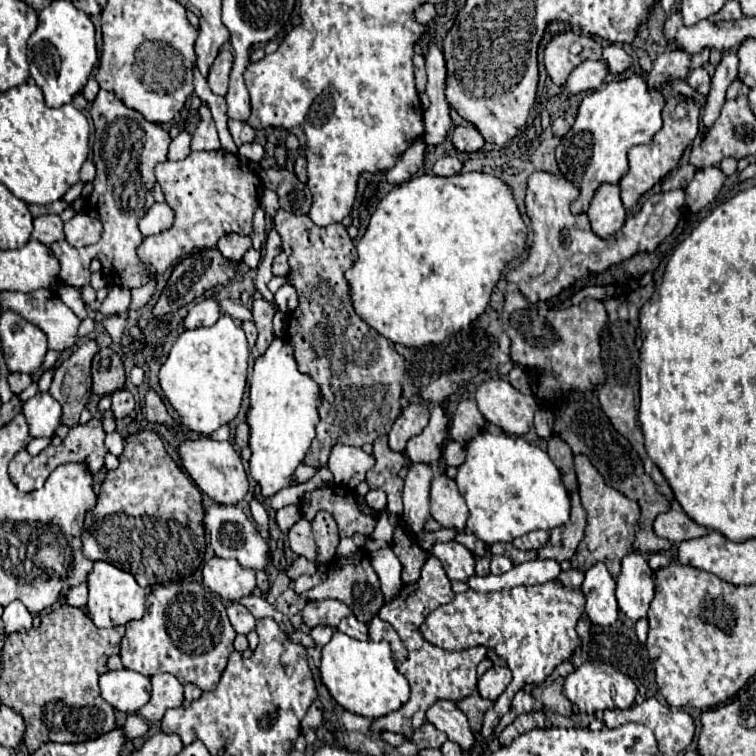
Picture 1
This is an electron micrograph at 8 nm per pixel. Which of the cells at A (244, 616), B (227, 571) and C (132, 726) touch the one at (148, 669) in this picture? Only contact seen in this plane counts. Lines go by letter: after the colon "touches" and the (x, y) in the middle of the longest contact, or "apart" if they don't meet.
A: touches (229, 620)
B: touches (212, 591)
C: apart

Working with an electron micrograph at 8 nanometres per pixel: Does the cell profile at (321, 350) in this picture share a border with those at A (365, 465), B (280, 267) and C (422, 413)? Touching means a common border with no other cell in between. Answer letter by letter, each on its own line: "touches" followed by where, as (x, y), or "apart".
A: touches (338, 444)
B: touches (287, 261)
C: touches (395, 419)

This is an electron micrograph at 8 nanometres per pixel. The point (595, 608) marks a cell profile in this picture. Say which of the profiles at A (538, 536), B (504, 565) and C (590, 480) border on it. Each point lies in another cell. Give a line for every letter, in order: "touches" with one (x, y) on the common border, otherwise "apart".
A: apart
B: apart
C: touches (604, 565)

